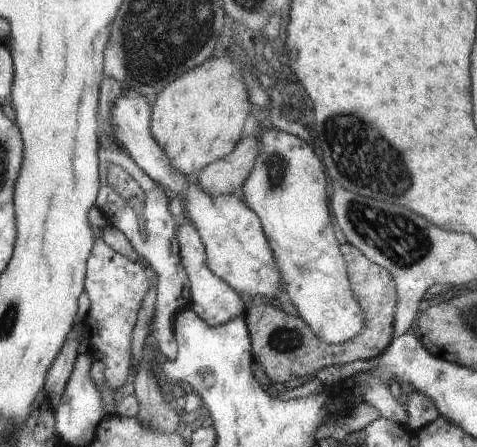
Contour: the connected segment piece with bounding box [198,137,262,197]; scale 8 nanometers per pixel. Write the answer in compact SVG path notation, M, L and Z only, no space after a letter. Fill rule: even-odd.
M256 137L240 139L230 154L198 173L198 186L211 197L232 195L236 188L243 188L254 161L260 156L259 146Z

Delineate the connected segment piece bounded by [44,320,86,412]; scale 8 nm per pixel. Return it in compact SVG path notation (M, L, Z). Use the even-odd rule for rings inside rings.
M78 320L78 324L73 328L66 339L63 349L55 356L54 362L51 364L45 382L45 395L49 398L49 405L53 408L58 406L61 396L63 395L65 386L67 385L69 376L73 371L74 361L77 355L77 346L82 340L82 328L84 321Z

